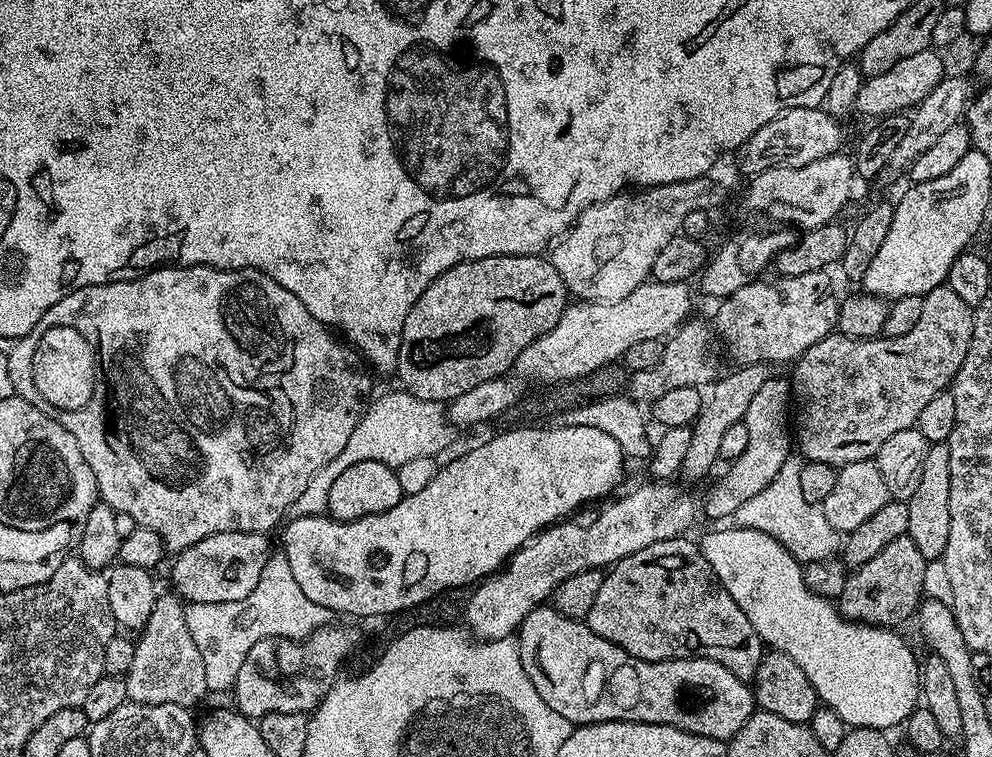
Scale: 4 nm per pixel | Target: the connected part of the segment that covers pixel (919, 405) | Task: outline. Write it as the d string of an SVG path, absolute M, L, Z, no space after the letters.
M946 286L930 290L923 298L918 323L907 334L902 334L902 338L884 336L859 340L833 334L822 338L822 342L814 342L814 346L795 361L790 375L794 440L797 445L800 443L798 452L805 461L843 466L873 459L886 438L898 434L898 430L915 428L918 414L922 414L926 402L951 385L966 358L966 350L970 350L974 308L962 302L962 298Z

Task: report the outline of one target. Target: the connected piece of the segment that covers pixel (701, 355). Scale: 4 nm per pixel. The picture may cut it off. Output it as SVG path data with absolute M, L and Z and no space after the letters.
M695 318L681 324L671 336L667 337L662 358L653 368L632 372L629 375L626 385L627 395L641 406L651 406L658 398L662 398L662 394L678 390L678 386L700 388L711 385L721 375L722 367L720 368L720 356L716 353L717 337L709 325L708 328Z

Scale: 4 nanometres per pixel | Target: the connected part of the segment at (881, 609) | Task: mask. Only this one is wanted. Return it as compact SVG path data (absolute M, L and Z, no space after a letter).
M906 535L894 538L894 542L890 542L890 546L884 547L879 554L874 554L870 562L866 562L861 568L853 568L849 571L846 586L838 598L840 614L847 620L858 620L873 626L895 629L900 626L896 624L910 619L911 616L913 619L917 615L920 601L926 592L927 570L928 561L922 558L918 546L914 546L910 537Z

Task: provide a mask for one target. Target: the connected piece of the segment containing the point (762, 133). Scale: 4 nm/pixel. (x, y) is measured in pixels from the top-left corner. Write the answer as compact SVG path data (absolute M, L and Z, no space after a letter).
M823 107L791 108L781 112L766 122L766 126L762 126L762 130L755 132L739 149L740 168L745 172L745 177L751 178L771 168L810 166L810 162L818 162L818 158L835 156L844 144L844 132L840 124L841 121L828 115Z

